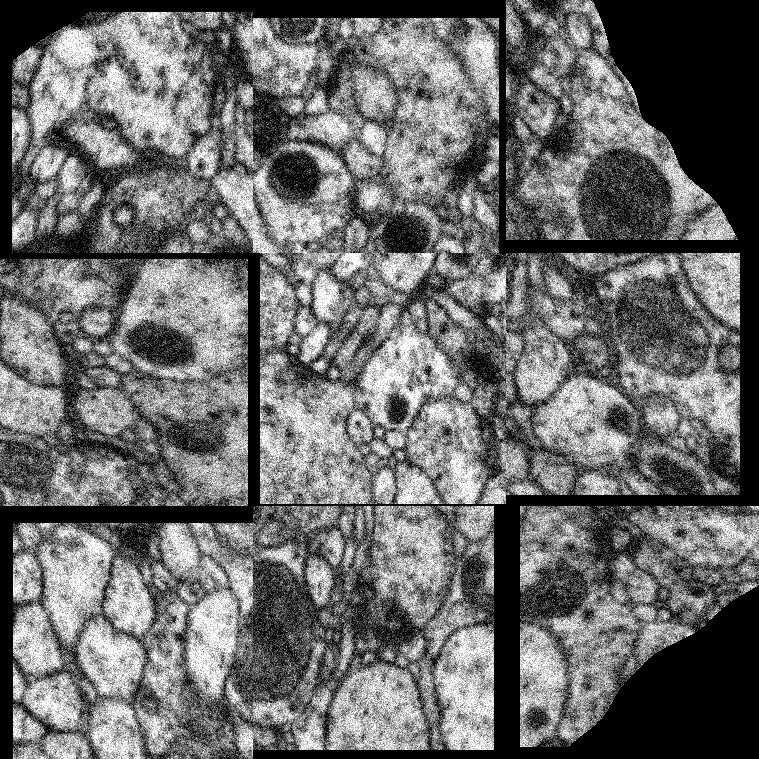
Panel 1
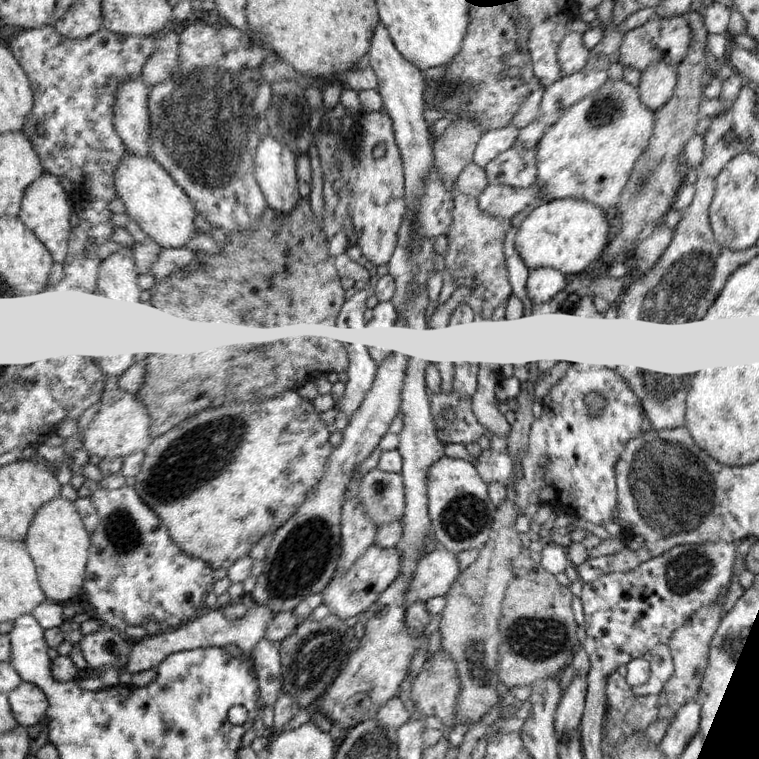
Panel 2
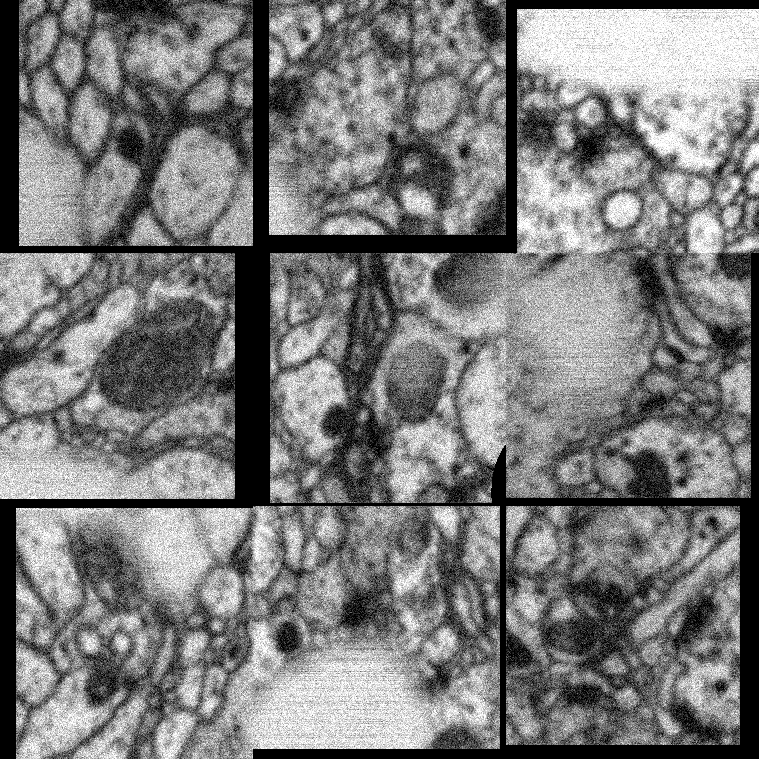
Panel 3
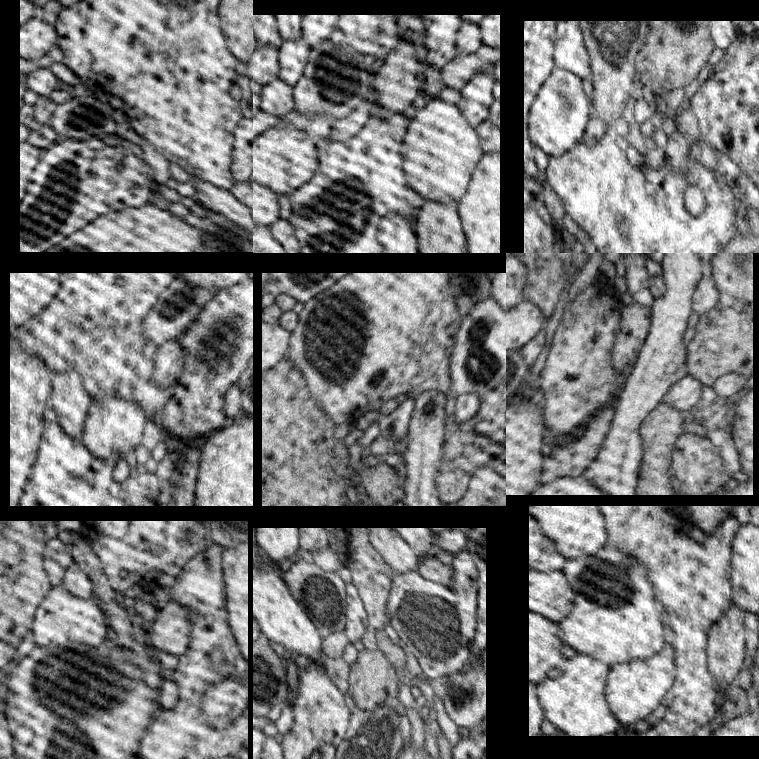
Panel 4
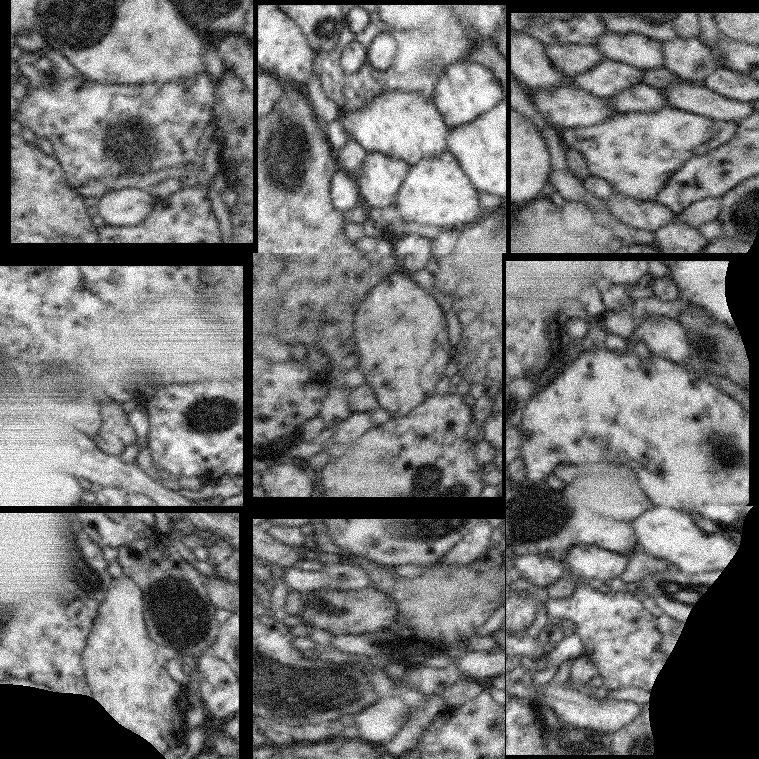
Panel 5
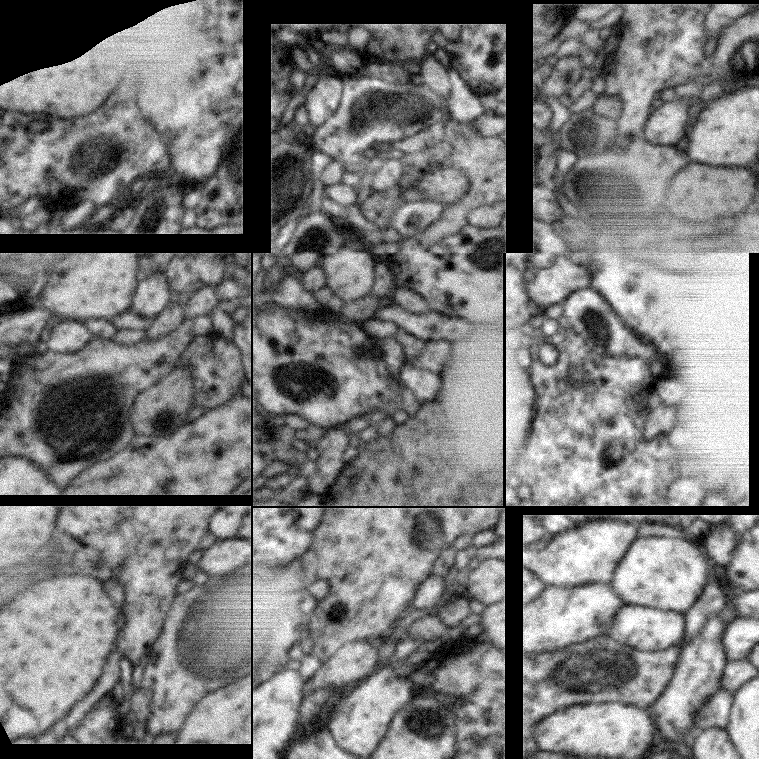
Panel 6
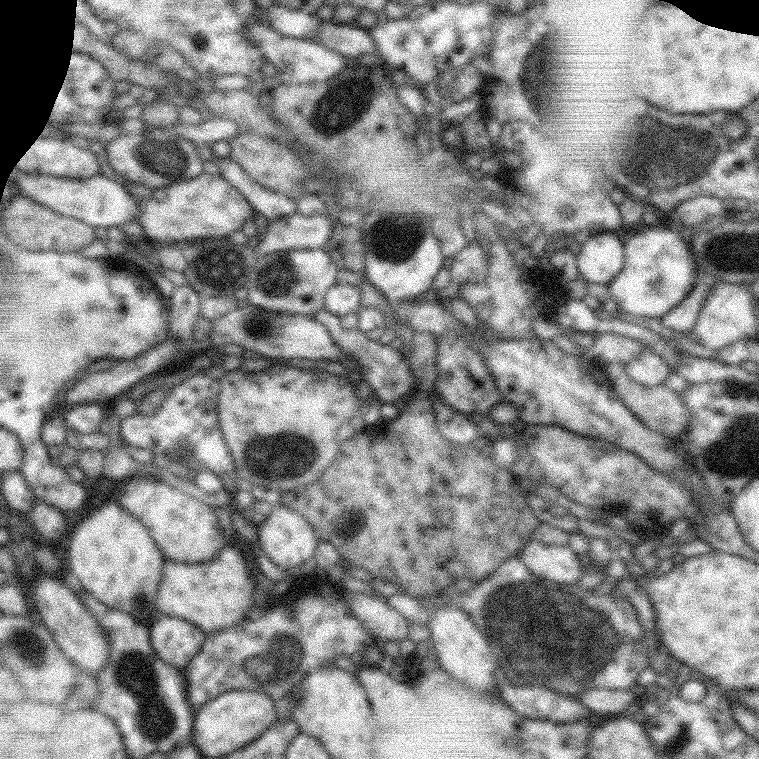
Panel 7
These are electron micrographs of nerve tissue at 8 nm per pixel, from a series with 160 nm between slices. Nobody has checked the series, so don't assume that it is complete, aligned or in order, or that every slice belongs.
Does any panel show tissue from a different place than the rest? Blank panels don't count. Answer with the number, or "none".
none

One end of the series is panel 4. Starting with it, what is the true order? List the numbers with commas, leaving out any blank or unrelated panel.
4, 2, 7, 1, 3, 6, 5

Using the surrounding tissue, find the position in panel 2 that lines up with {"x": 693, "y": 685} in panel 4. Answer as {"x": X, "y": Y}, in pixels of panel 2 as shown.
{"x": 93, "y": 250}

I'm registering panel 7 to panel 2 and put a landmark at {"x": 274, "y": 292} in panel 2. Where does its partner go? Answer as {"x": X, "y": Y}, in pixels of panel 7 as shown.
{"x": 441, "y": 511}

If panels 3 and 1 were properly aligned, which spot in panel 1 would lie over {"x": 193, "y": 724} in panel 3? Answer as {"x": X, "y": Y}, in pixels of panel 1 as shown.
{"x": 191, "y": 540}

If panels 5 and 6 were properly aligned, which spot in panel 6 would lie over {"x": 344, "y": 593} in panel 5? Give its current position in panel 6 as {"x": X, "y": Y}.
{"x": 420, "y": 204}

